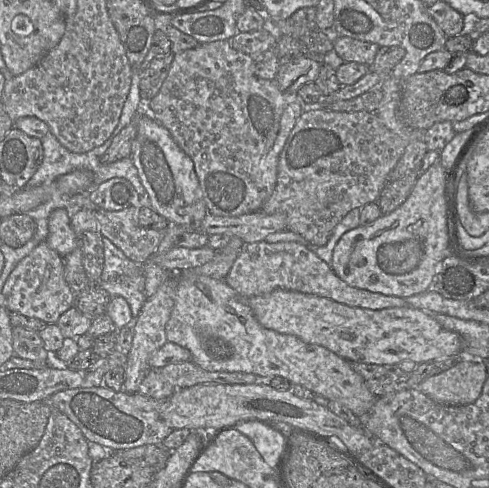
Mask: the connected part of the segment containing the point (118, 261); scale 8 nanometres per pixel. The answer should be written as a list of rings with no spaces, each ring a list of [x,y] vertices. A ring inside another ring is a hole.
[[[103,237],[104,266],[99,279],[99,284],[112,297],[121,296],[131,308],[132,318],[136,319],[146,301],[145,279],[142,266],[127,258],[108,238]]]

